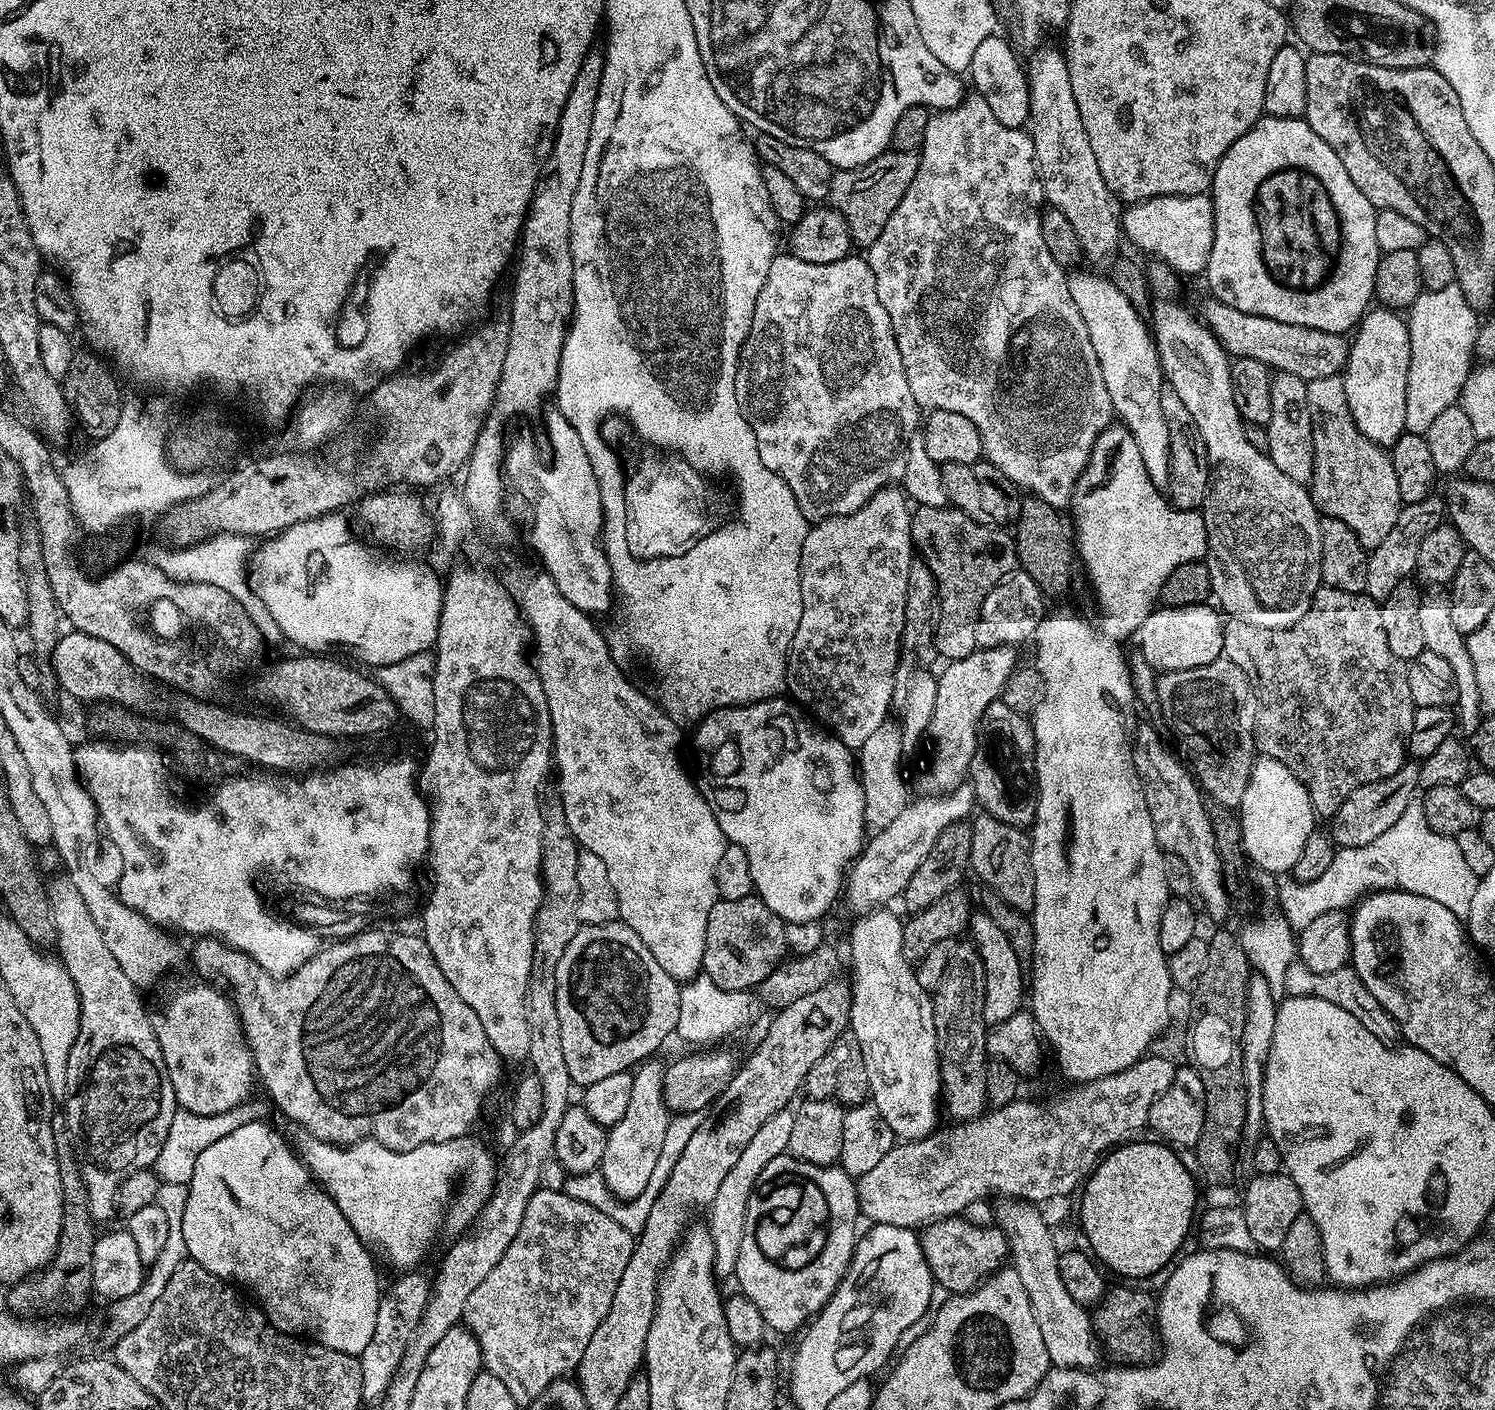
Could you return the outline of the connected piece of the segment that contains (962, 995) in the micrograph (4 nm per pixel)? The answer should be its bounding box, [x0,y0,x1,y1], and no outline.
[932,943,990,1122]

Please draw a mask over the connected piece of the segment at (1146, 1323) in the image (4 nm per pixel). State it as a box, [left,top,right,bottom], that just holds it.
[1091,1286,1161,1366]

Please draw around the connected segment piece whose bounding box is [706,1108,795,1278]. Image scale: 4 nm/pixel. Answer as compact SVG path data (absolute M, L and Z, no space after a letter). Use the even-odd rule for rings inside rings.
M787 1108L778 1111L762 1124L754 1137L750 1138L749 1145L742 1150L741 1157L738 1158L733 1169L726 1174L721 1188L708 1207L710 1218L706 1222L711 1240L714 1242L717 1277L731 1277L736 1271L738 1251L739 1247L742 1246L743 1231L746 1224L746 1210L749 1208L749 1196L756 1185L759 1174L762 1174L767 1163L787 1153L794 1116L795 1113Z

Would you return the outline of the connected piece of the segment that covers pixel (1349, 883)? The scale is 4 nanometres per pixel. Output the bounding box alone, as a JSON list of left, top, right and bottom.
[1276,799,1477,930]

